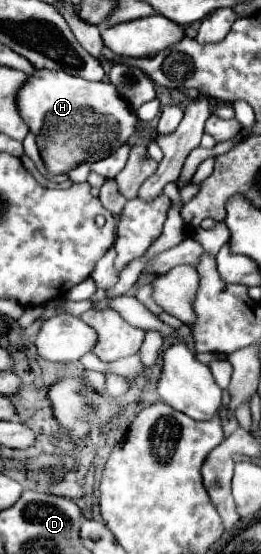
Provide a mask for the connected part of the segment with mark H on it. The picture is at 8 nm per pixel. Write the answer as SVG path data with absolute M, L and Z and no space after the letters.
M37 70L17 96L19 114L35 134L41 158L51 174L63 174L81 162L103 160L137 130L137 114L111 82L89 82L61 70Z

